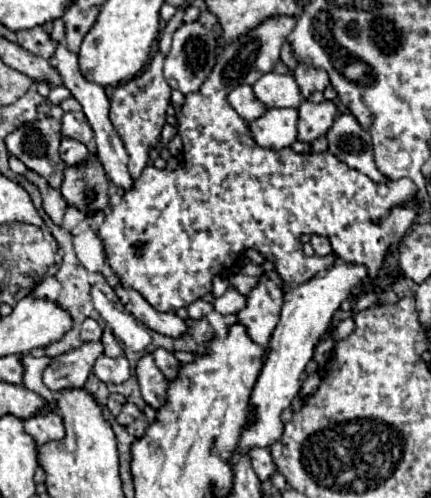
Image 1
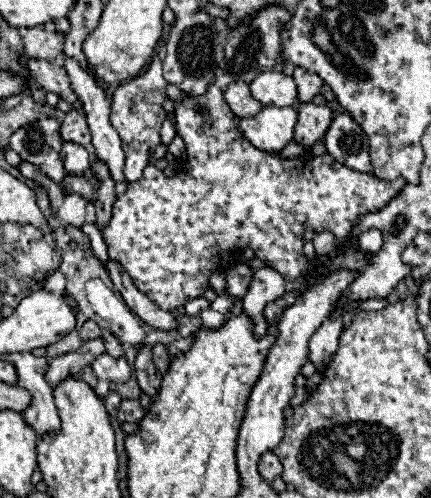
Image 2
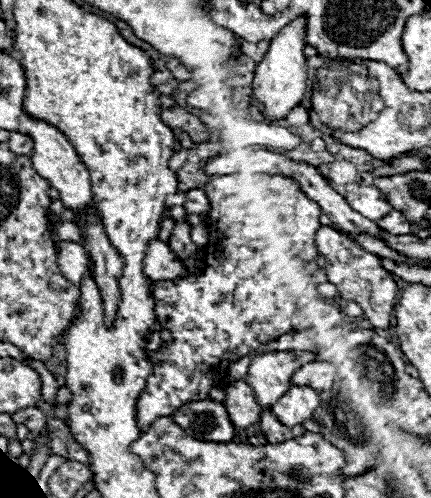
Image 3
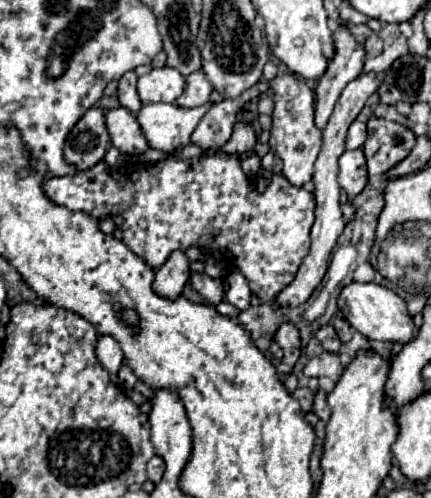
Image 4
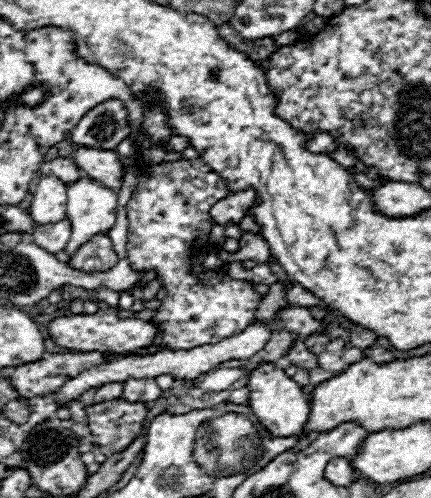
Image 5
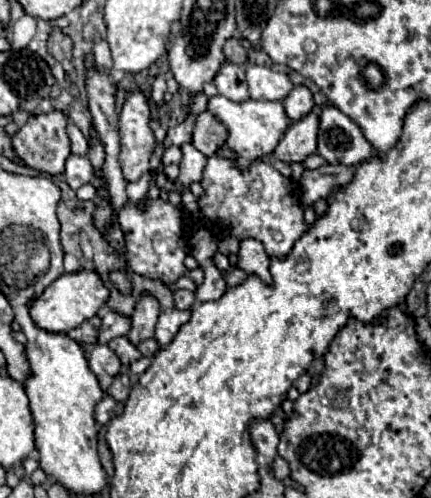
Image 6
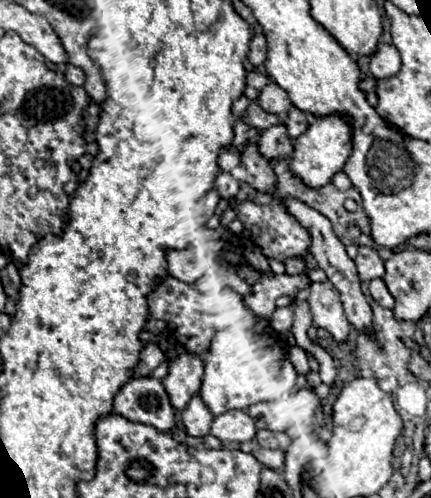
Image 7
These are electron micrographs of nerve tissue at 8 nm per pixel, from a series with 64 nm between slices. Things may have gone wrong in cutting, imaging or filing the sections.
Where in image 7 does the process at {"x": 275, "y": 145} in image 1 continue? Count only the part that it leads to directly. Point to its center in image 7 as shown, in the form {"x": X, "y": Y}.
{"x": 236, "y": 375}

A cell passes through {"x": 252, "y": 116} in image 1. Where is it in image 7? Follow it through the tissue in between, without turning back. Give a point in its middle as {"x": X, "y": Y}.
{"x": 273, "y": 415}

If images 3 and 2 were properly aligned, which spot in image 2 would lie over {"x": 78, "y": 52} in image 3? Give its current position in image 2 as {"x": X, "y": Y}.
{"x": 167, "y": 489}

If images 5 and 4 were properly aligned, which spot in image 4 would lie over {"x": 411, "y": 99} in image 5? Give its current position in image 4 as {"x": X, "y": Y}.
{"x": 70, "y": 449}

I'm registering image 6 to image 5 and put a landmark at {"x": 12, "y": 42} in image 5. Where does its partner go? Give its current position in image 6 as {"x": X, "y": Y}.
{"x": 428, "y": 51}

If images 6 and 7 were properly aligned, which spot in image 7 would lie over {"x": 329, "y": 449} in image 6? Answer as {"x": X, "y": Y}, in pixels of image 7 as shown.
{"x": 38, "y": 111}

